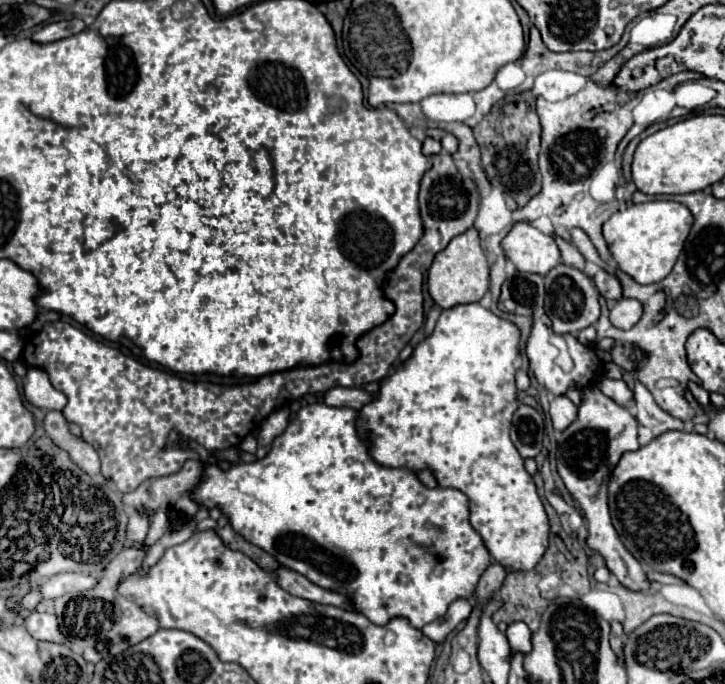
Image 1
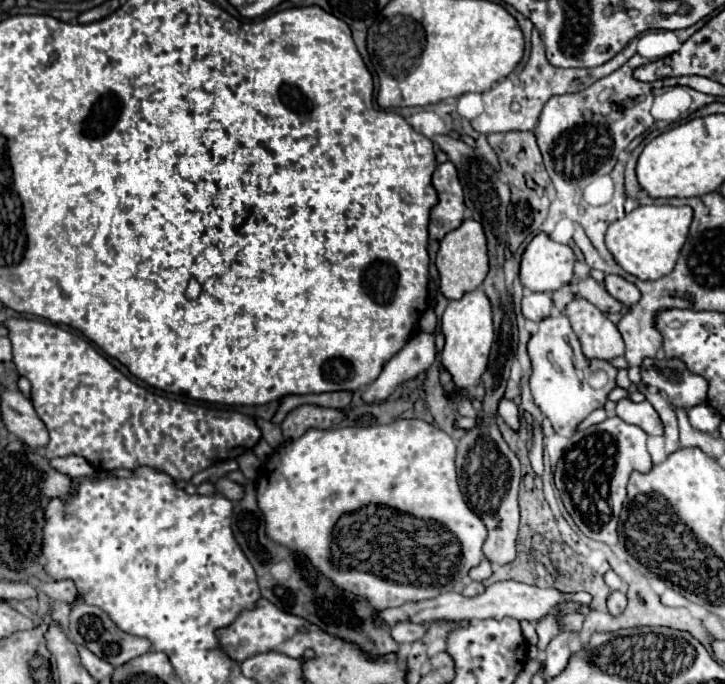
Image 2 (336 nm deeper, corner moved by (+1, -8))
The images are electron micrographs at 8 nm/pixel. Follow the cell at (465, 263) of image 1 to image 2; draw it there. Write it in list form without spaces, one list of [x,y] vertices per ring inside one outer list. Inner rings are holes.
[[[465,220],[457,230],[449,232],[441,240],[435,266],[439,270],[439,292],[447,300],[459,300],[467,292],[477,290],[483,284],[483,280],[485,280],[485,276],[489,272],[487,242],[485,242],[483,226],[479,226],[479,222],[475,222],[475,220]]]

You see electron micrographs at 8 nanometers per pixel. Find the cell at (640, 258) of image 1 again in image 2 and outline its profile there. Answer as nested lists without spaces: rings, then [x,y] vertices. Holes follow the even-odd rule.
[[[637,206],[609,226],[605,244],[625,272],[639,280],[659,280],[675,268],[679,250],[687,240],[691,218],[693,210],[689,206]]]

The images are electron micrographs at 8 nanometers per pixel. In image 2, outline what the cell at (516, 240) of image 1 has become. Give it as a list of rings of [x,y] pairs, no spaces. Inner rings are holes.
[[[539,232],[525,248],[523,256],[521,256],[521,270],[519,270],[519,278],[523,282],[523,286],[531,292],[553,292],[559,290],[561,286],[569,284],[573,280],[573,262],[575,262],[575,254],[569,246],[565,244],[557,244],[553,242],[547,234]]]

